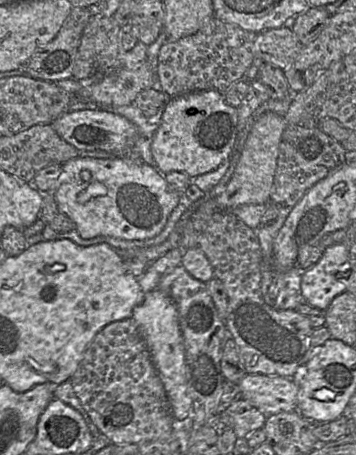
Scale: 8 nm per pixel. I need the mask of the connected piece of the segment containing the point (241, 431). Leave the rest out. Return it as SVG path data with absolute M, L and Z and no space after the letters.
M239 399L232 403L224 412L219 414L216 426L219 428L219 434L221 430L229 427L234 430L237 438L245 439L252 431L262 429L266 418L262 412L253 407L249 402L244 399Z

